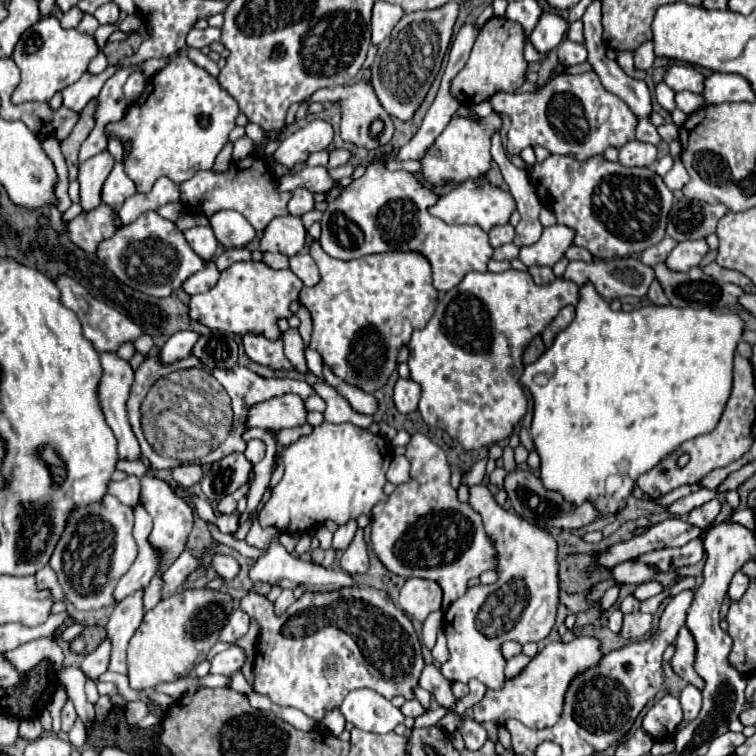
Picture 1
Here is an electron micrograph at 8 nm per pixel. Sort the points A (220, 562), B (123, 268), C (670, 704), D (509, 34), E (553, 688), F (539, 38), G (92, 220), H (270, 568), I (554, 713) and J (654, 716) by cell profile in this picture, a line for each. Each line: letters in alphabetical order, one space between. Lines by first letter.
A
B
C J
D
E I
F
G
H

